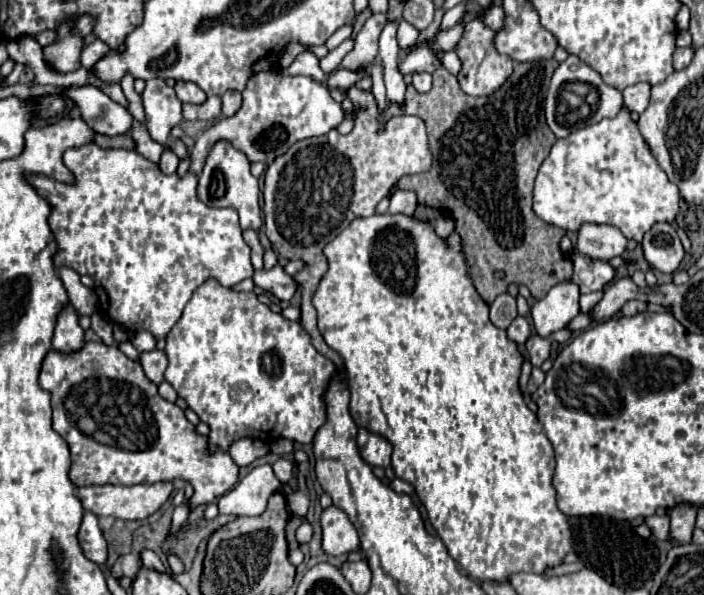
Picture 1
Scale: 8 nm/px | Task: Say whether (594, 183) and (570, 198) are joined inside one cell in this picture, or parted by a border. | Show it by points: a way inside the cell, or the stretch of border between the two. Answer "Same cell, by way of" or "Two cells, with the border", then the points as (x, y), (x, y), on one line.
Same cell, by way of (596, 194), (569, 206), (565, 197)

